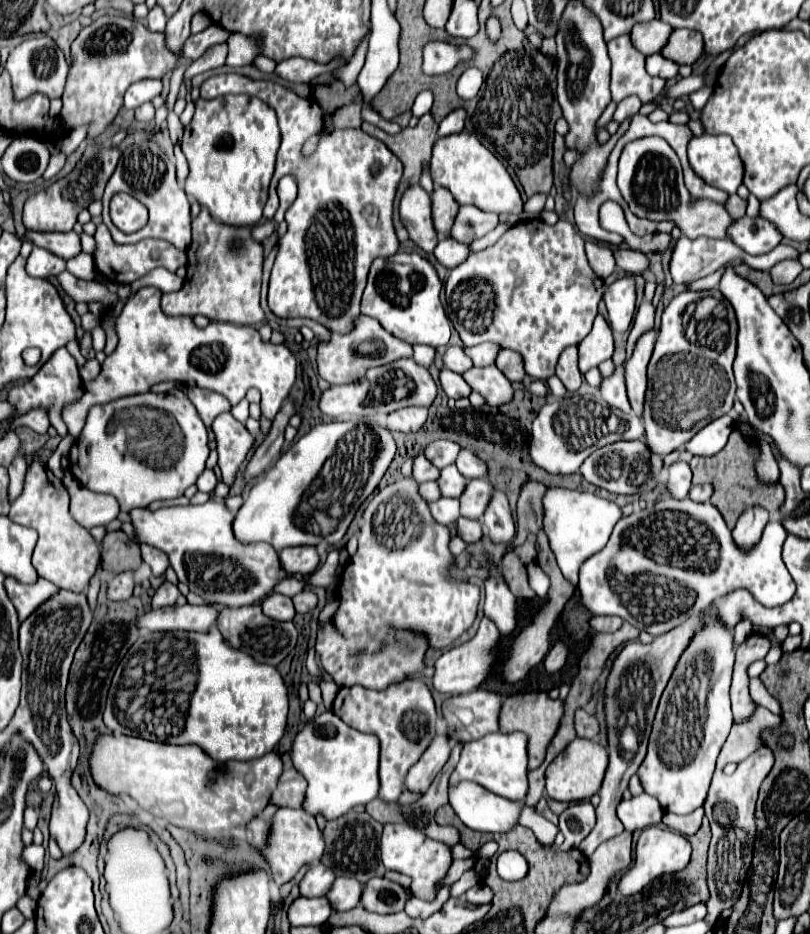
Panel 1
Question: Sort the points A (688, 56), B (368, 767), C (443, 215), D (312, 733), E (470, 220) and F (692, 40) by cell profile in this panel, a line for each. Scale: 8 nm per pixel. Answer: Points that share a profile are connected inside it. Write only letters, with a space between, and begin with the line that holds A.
A F
B D
C
E

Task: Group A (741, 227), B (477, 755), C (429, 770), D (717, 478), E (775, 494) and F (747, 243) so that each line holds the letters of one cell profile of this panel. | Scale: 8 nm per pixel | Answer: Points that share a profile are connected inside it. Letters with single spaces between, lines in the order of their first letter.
A F
B
C
D E

